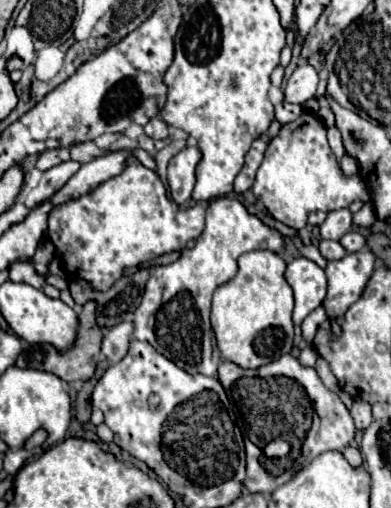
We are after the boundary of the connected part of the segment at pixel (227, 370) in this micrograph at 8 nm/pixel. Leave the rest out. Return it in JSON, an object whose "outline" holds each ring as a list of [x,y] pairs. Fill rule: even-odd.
{"outline":[[[228,360],[220,362],[220,366],[218,366],[218,380],[222,382],[222,386],[224,386],[226,390],[228,390],[228,388],[232,386],[232,382],[238,380],[240,376],[246,376],[246,370],[242,370],[240,366],[236,366],[234,362],[228,362]]]}

